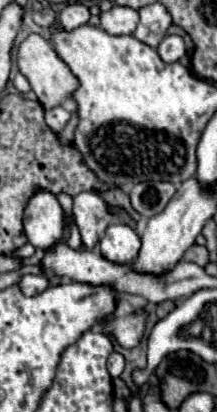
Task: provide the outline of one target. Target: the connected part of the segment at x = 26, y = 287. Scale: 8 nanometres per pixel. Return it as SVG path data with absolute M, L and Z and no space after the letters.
M23 275L19 281L19 289L25 297L37 295L49 287L49 281L43 275Z

